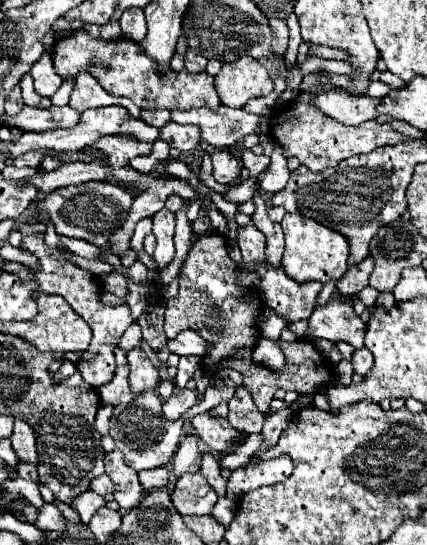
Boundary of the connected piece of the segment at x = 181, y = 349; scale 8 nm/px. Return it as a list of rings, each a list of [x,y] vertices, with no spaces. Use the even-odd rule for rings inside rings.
[[[189,329],[189,331],[181,331],[175,339],[167,341],[167,347],[171,353],[177,353],[177,355],[201,355],[203,357],[209,353],[213,343],[203,339],[197,331]]]

